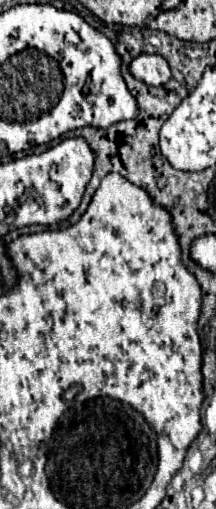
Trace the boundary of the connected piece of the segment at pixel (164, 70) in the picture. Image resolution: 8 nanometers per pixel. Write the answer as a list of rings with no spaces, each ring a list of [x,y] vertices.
[[[140,54],[132,60],[130,72],[150,86],[164,86],[172,78],[170,66],[160,54]]]

